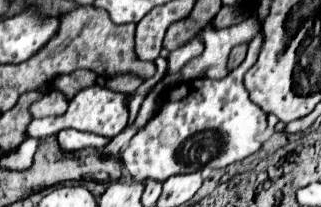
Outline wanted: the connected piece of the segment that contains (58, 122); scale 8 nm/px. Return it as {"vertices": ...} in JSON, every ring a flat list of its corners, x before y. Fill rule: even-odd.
{"vertices":[[91,86,81,90,71,102,69,102,69,110,61,116,49,116,49,118,33,119,26,130,27,138,44,139,51,134,57,134,61,130,67,128,75,128,75,130,83,130,83,132,93,132,93,134,101,134,101,136,109,136,113,138,115,134,119,134,123,130,123,126,127,126,129,122,129,108,127,108,127,94,119,94,113,90,107,90,103,86]]}

